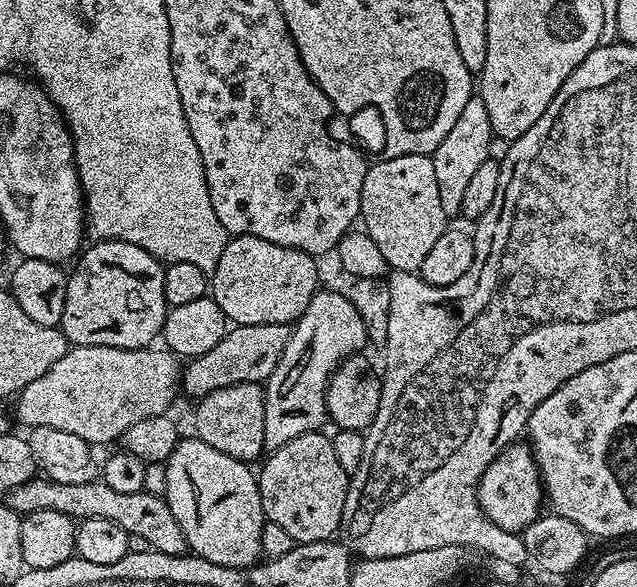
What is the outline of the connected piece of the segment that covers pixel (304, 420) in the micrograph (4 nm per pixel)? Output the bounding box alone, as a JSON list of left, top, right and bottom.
[264,290,368,452]

